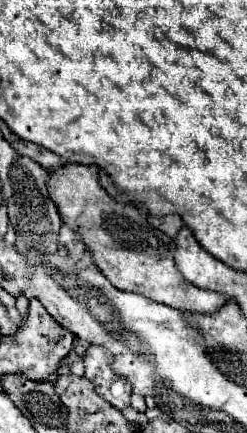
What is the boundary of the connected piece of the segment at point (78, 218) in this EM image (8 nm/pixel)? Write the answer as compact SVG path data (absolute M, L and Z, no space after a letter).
M65 163L49 171L47 189L49 197L59 209L63 223L79 233L81 241L93 257L93 263L117 289L133 291L151 301L193 313L215 313L229 299L221 293L205 291L183 279L183 275L177 271L173 263L173 239L151 227L147 217L139 213L135 207L115 201L99 185L97 167Z

